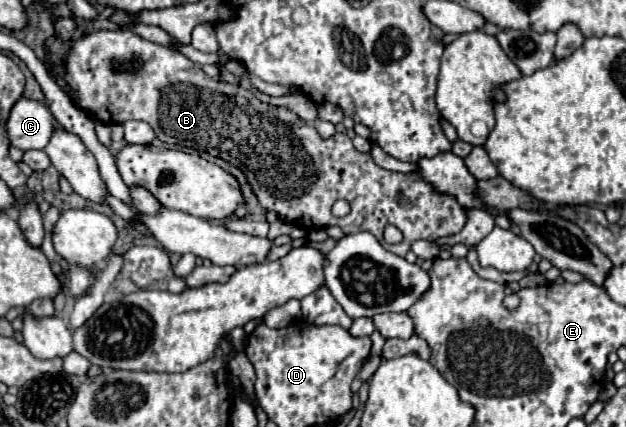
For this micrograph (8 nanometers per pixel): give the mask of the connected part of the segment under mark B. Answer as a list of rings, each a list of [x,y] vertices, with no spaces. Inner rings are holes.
[[[117,28],[117,30],[97,30],[97,32],[91,32],[91,34],[85,34],[85,36],[81,36],[79,40],[73,42],[73,46],[61,56],[59,62],[55,62],[55,64],[51,66],[51,70],[53,70],[55,76],[61,76],[61,78],[71,86],[73,94],[69,94],[69,96],[71,96],[71,98],[79,104],[79,108],[85,110],[91,118],[95,118],[95,120],[99,120],[99,122],[103,122],[103,124],[123,124],[123,122],[127,122],[127,120],[143,120],[143,122],[151,124],[153,130],[155,130],[155,134],[157,134],[157,138],[159,138],[161,142],[169,144],[169,146],[181,146],[181,148],[193,148],[193,150],[199,150],[199,148],[201,148],[203,152],[207,152],[207,154],[211,154],[211,156],[219,156],[219,158],[227,160],[229,164],[233,164],[235,168],[239,168],[239,170],[245,174],[245,178],[247,178],[247,182],[249,182],[253,194],[257,196],[261,208],[277,212],[279,218],[281,218],[283,222],[287,222],[287,224],[301,226],[301,228],[305,228],[305,230],[319,230],[319,228],[327,228],[327,226],[339,226],[345,234],[355,234],[355,232],[365,232],[365,230],[367,230],[367,232],[371,232],[371,234],[383,244],[383,248],[387,248],[389,252],[393,252],[393,254],[397,254],[397,256],[405,256],[405,254],[409,252],[411,242],[415,242],[415,240],[435,240],[435,238],[441,238],[441,236],[453,236],[453,234],[459,234],[459,232],[465,228],[465,224],[467,224],[467,210],[465,210],[463,206],[459,206],[455,198],[445,196],[445,194],[437,194],[437,192],[431,188],[431,184],[427,184],[417,172],[409,172],[409,174],[387,172],[385,168],[379,168],[379,166],[371,160],[371,154],[363,154],[363,152],[355,150],[355,146],[353,146],[353,142],[351,142],[351,138],[349,138],[347,134],[335,132],[331,138],[323,140],[323,138],[317,134],[317,130],[315,130],[311,124],[305,124],[295,112],[291,112],[291,110],[287,110],[287,108],[277,108],[277,106],[267,104],[267,102],[261,102],[251,90],[241,88],[237,82],[229,84],[229,82],[223,82],[223,80],[215,80],[215,78],[207,76],[207,74],[201,70],[199,64],[191,62],[191,60],[185,58],[181,52],[171,50],[171,48],[167,48],[167,46],[153,44],[153,42],[149,42],[149,40],[145,40],[145,38],[137,36],[137,34],[133,34],[131,30]],[[337,200],[347,200],[347,202],[351,204],[351,212],[349,212],[345,218],[335,218],[335,216],[331,214],[331,206],[333,206]],[[387,224],[393,224],[393,226],[397,226],[397,228],[401,230],[401,234],[403,234],[403,242],[401,242],[401,244],[387,244],[387,242],[385,242],[383,230],[385,230]]]

